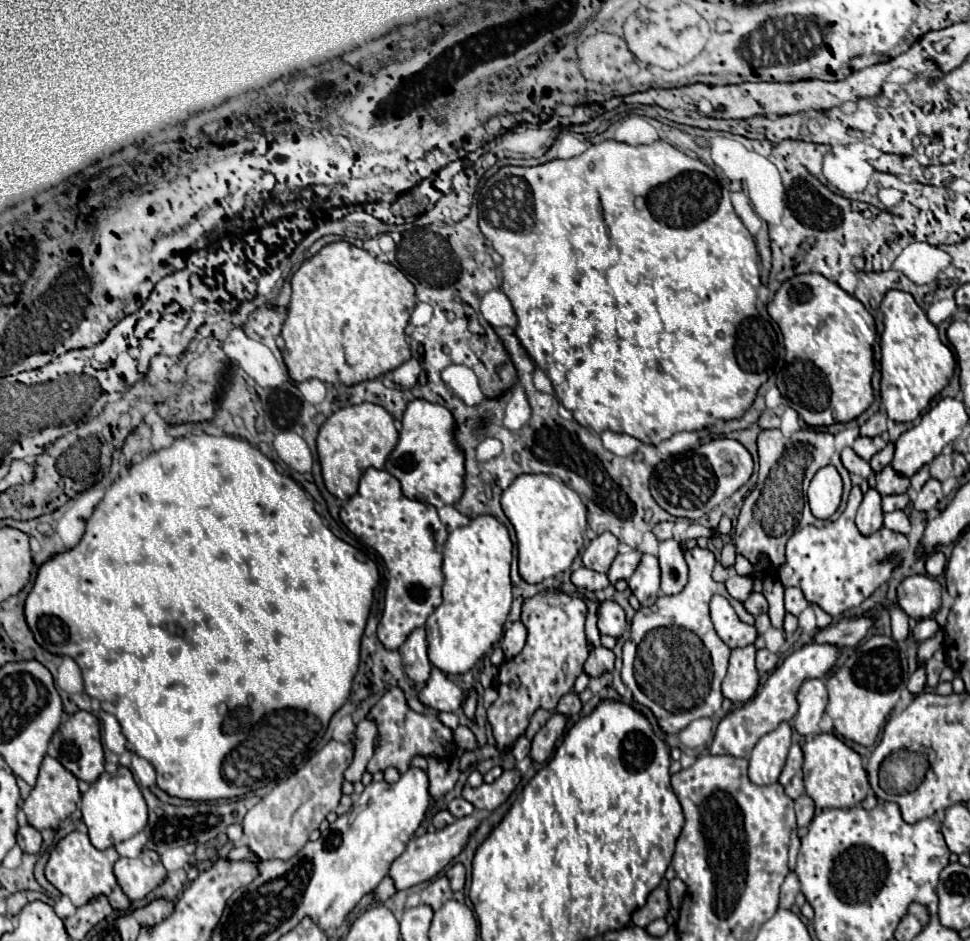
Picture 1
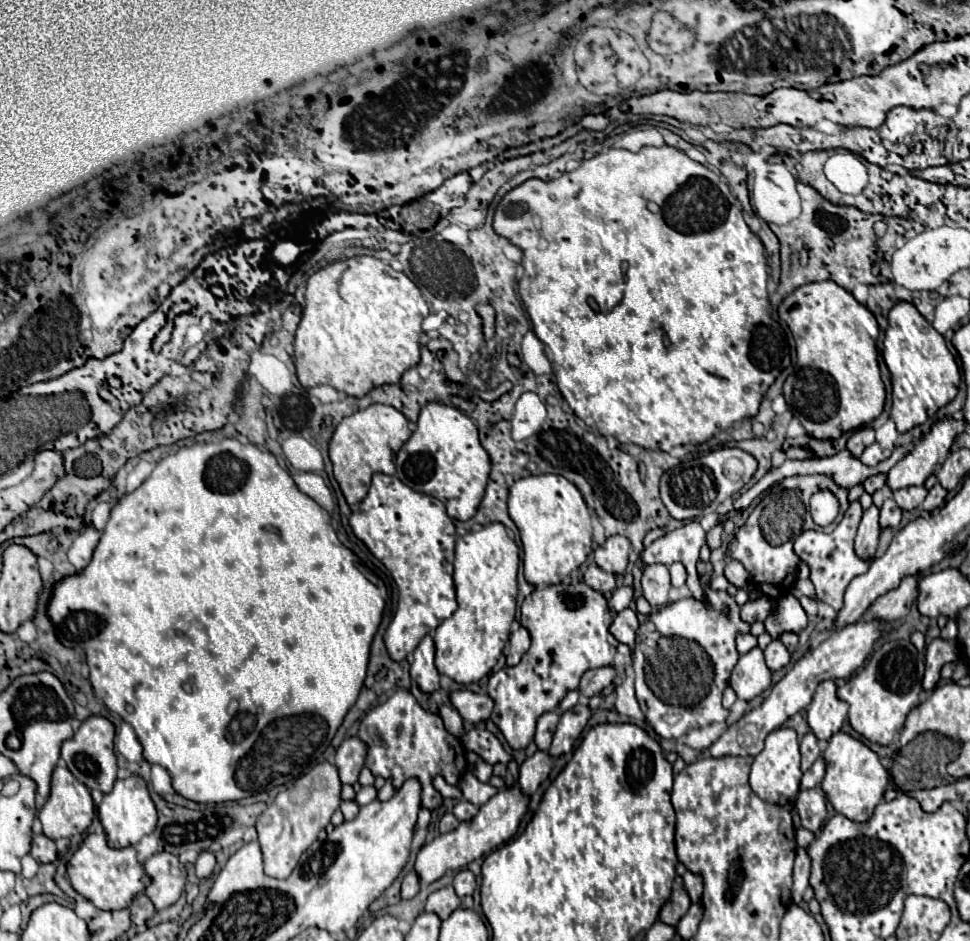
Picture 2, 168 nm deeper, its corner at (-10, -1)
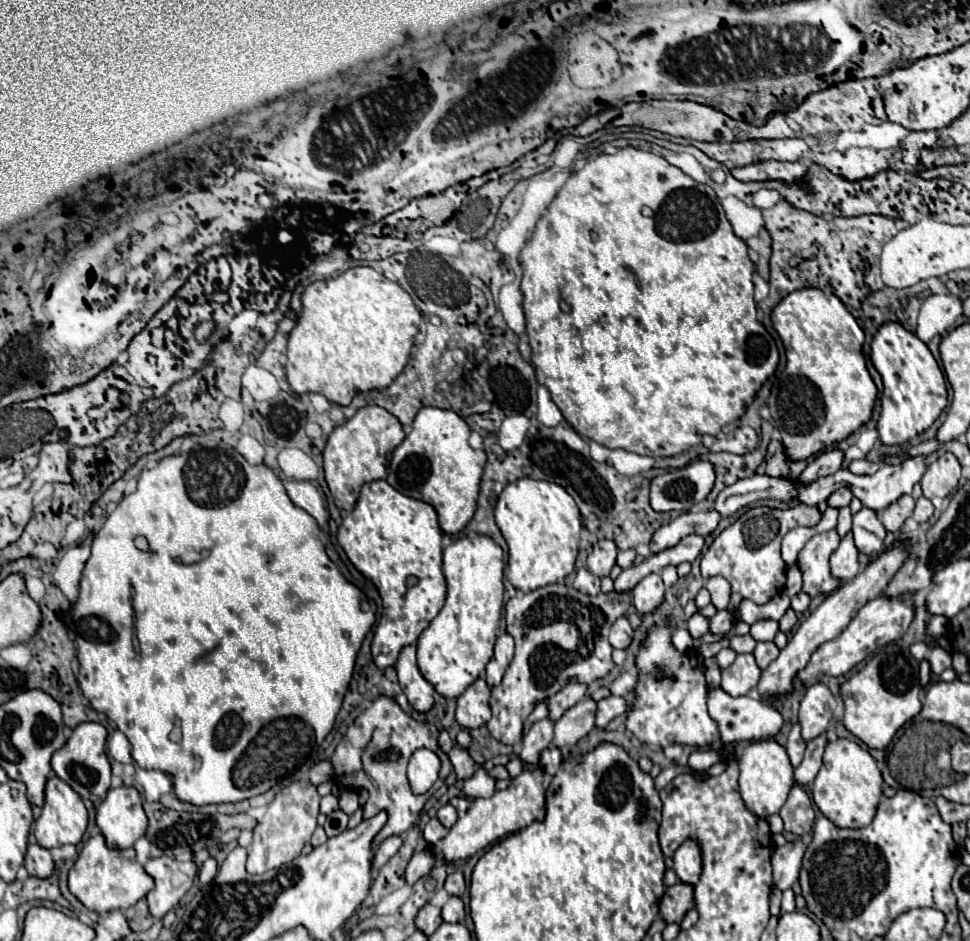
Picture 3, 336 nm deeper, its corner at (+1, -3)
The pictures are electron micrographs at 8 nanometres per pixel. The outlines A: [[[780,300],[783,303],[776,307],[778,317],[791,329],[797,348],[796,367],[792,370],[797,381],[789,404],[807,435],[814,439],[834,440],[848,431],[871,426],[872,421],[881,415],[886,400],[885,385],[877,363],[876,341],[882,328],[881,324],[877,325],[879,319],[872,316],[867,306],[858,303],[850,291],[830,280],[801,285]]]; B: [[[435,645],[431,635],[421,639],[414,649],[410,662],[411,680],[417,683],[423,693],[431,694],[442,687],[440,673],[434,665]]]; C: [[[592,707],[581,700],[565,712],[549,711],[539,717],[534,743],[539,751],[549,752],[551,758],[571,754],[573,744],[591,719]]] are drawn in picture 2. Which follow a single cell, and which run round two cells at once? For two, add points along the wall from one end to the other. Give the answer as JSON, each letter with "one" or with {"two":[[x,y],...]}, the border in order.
{"A":"one","B":"one","C":{"two":[[561,713],[552,735],[551,744],[548,748],[549,751]]}}

